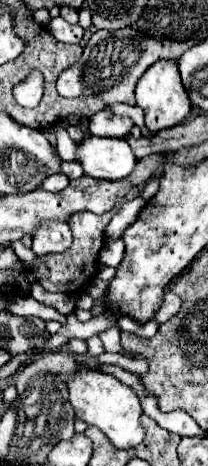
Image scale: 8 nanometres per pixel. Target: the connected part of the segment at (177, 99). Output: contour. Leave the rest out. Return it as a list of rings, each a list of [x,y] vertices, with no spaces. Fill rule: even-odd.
[[[160,60],[160,63],[154,63],[146,71],[146,75],[136,85],[136,103],[144,109],[146,129],[152,131],[152,133],[158,133],[160,129],[180,125],[188,117],[188,113],[192,111],[192,103],[190,103],[188,93],[184,91],[184,85],[180,81],[178,65],[175,61]]]

